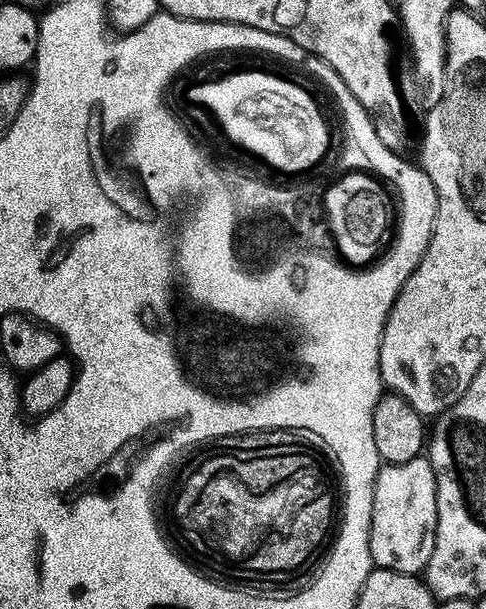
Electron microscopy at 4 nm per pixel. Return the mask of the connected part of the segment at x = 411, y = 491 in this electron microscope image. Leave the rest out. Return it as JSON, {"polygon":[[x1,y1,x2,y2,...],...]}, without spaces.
{"polygon":[[419,456,403,464,382,465,374,484,371,513,370,550,374,563,383,570,398,570,404,574,420,575,431,560,433,536,437,530,437,485,434,469,428,457]]}

